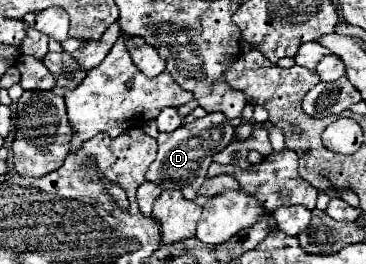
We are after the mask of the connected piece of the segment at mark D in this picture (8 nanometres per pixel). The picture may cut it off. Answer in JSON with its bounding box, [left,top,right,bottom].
[146,113,234,199]

